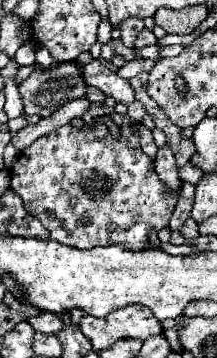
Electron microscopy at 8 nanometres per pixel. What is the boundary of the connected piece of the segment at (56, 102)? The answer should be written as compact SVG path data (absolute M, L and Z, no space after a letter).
M76 62L36 68L18 86L24 100L24 112L38 114L42 118L50 116L70 100L86 98L88 88L86 80L82 80L82 66Z

